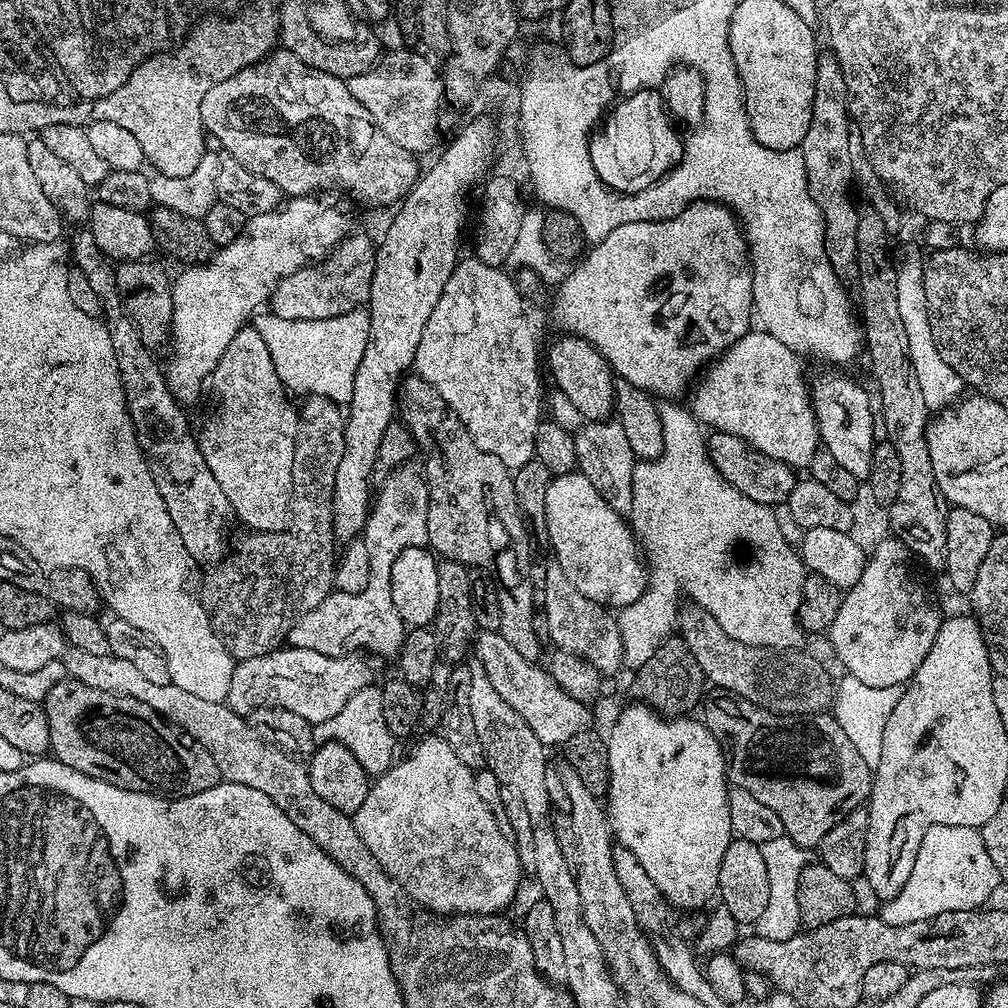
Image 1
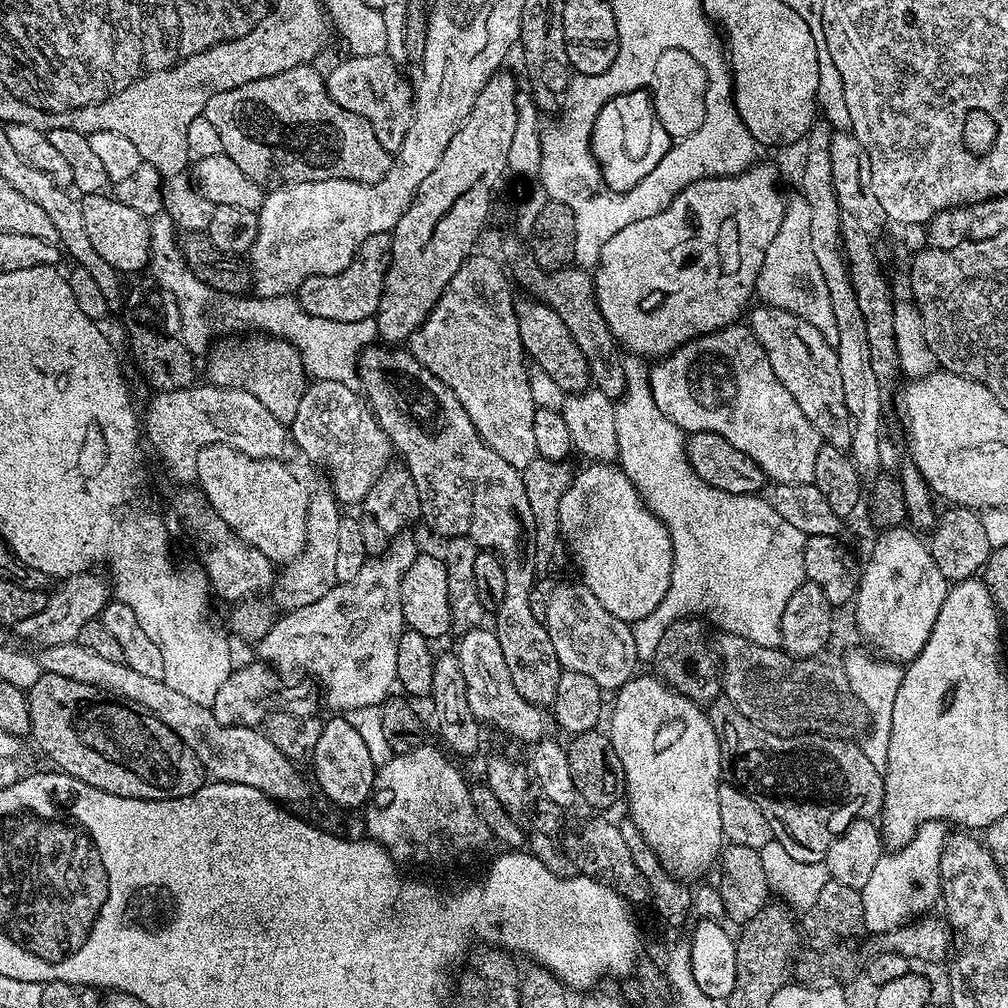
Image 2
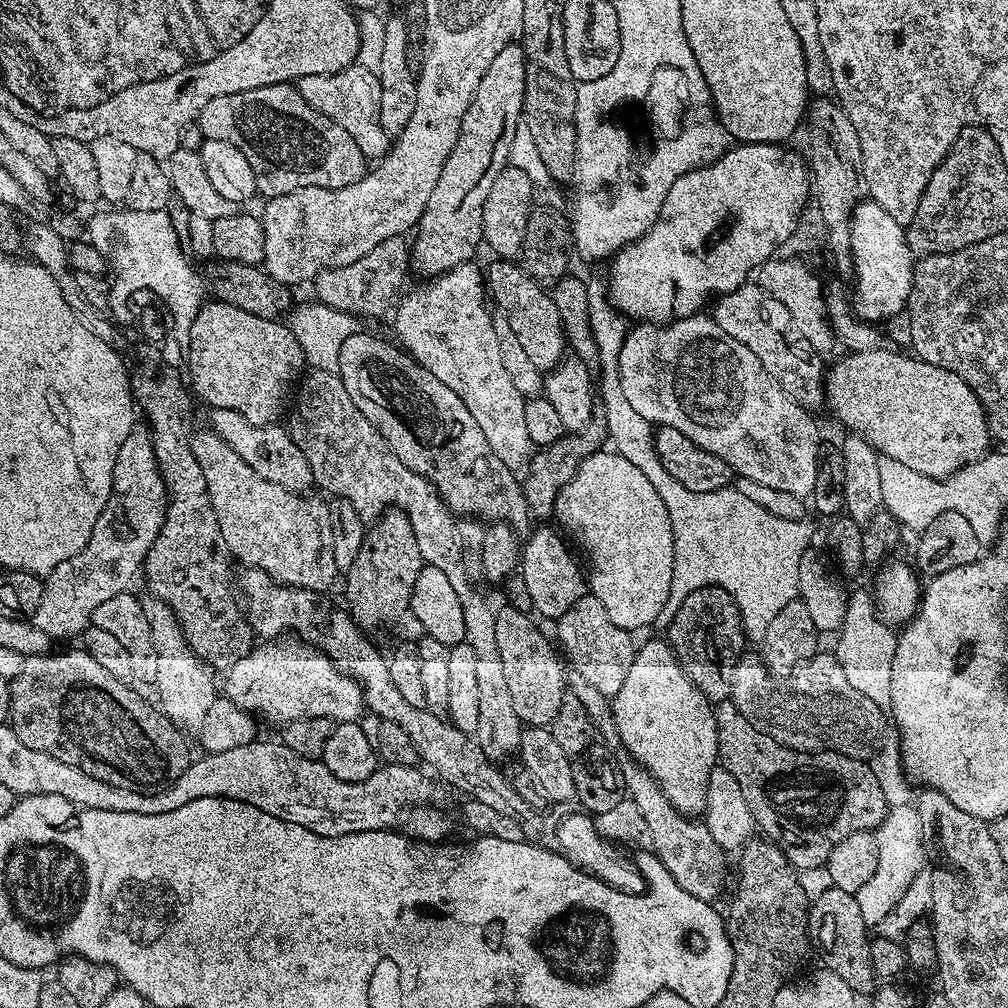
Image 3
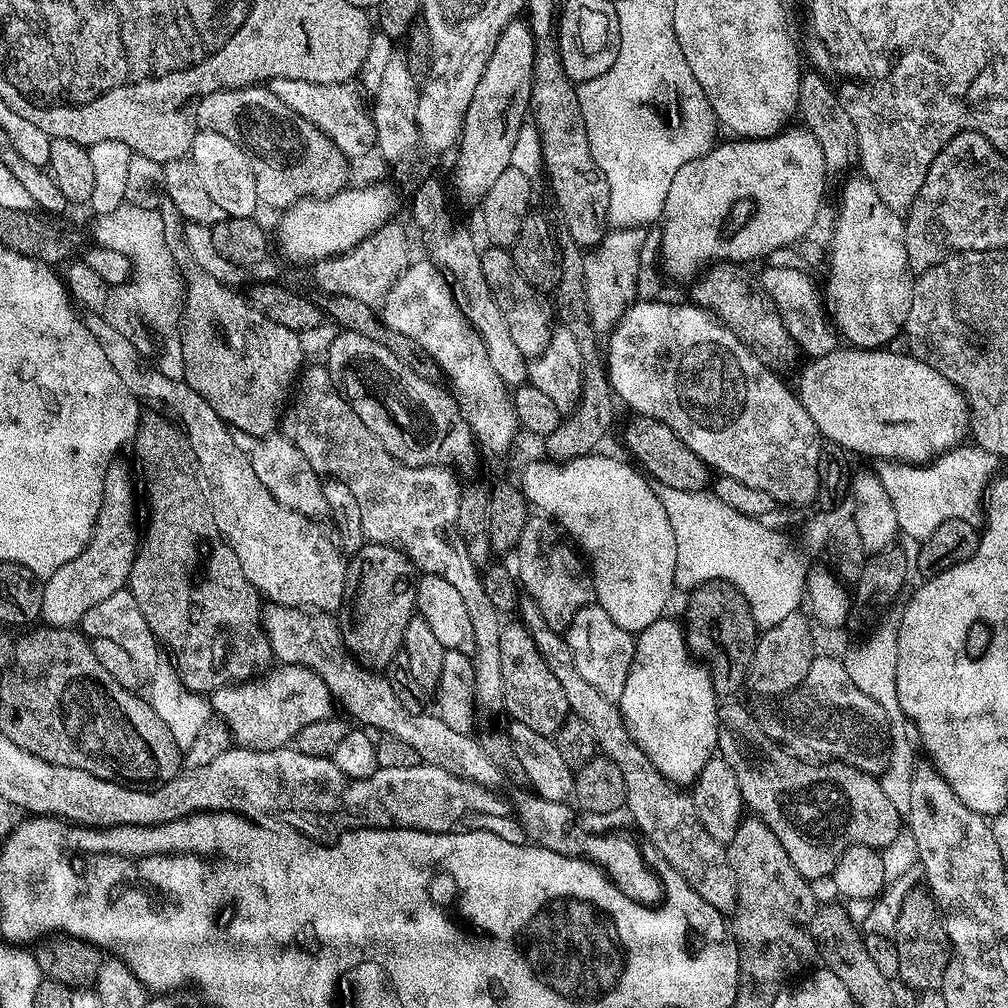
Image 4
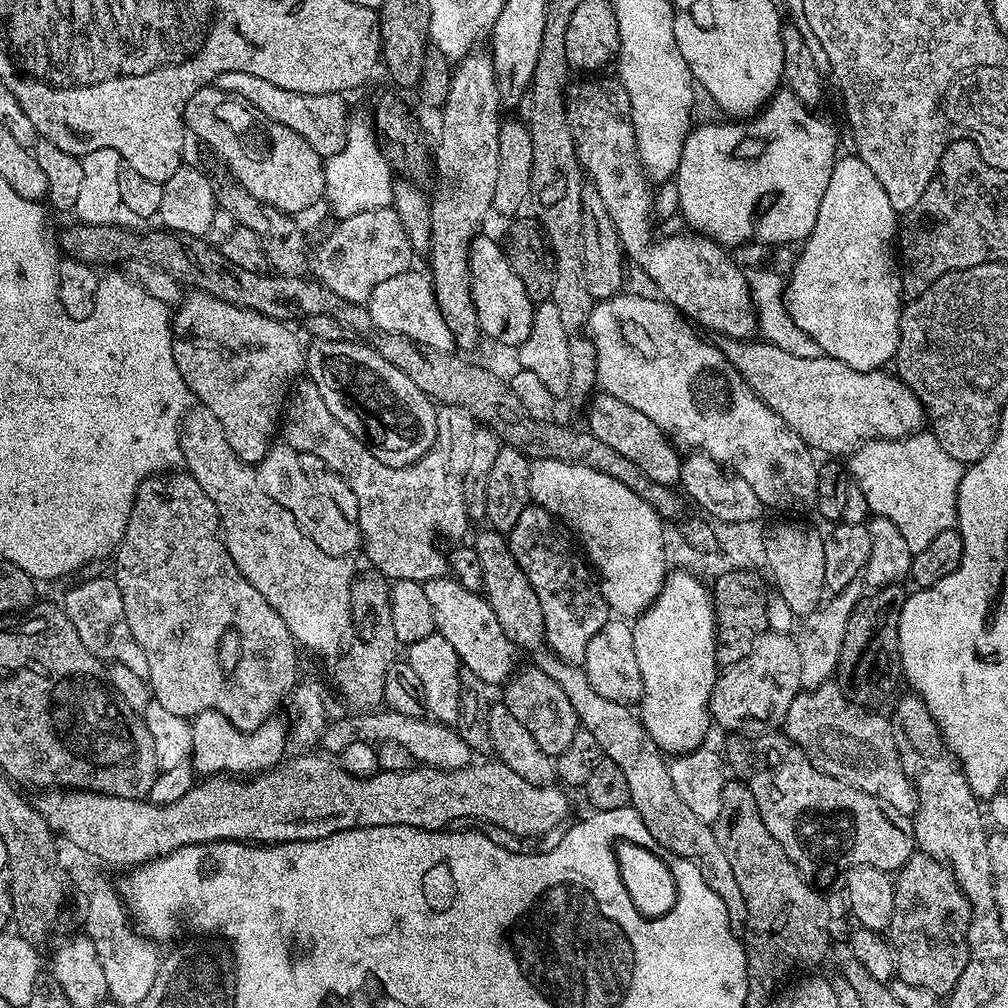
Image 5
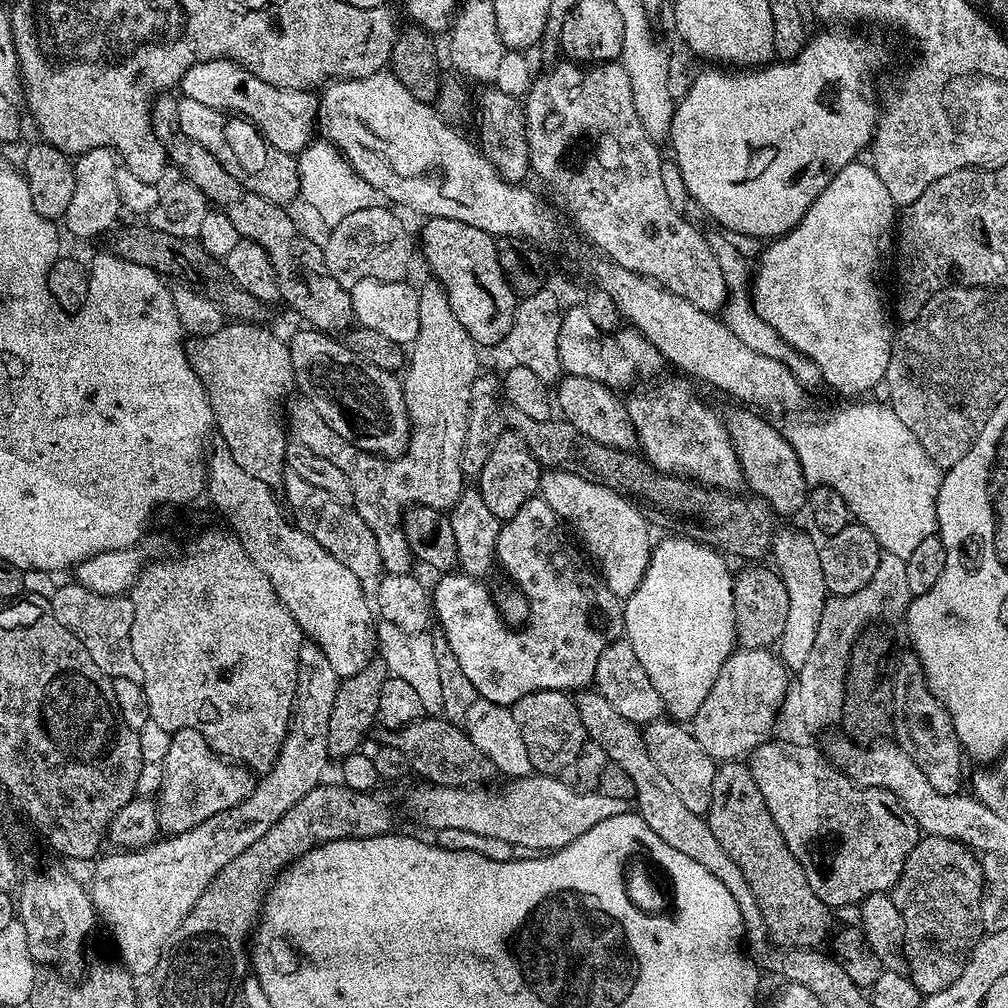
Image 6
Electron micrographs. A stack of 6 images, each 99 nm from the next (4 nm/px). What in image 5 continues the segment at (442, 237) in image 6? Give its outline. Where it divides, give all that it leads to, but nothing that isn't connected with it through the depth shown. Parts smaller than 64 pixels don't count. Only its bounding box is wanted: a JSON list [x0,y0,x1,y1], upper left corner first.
[468,234,536,350]

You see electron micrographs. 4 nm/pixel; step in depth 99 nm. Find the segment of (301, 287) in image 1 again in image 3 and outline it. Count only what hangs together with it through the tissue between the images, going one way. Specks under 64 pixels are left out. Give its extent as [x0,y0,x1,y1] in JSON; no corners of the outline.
[314,236,409,318]

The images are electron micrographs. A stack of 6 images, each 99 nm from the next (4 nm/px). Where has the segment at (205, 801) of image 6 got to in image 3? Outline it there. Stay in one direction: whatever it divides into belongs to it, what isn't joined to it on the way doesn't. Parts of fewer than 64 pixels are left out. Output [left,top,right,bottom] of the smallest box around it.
[222,642,365,726]

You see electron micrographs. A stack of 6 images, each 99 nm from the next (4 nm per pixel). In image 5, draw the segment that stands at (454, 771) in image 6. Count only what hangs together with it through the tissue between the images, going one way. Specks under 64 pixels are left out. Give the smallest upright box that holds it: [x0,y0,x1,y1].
[319,710,474,772]

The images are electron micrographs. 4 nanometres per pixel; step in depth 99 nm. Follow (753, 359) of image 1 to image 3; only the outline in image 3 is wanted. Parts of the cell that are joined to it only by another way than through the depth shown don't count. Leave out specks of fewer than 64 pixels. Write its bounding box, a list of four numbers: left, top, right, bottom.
[620,315,822,498]

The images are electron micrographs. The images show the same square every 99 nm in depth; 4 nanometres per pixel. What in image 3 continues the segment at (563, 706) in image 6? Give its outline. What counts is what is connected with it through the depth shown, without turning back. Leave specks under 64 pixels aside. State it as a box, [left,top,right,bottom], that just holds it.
[494,606,566,728]

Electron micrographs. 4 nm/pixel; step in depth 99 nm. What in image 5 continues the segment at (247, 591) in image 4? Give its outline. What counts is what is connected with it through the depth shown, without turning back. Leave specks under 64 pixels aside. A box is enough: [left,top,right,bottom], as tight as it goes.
[114,470,298,732]

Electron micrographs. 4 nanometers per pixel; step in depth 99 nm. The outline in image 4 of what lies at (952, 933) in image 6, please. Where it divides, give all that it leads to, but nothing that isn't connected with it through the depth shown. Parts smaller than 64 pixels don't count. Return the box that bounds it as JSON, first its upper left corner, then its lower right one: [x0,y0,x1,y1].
[892,888,951,993]

